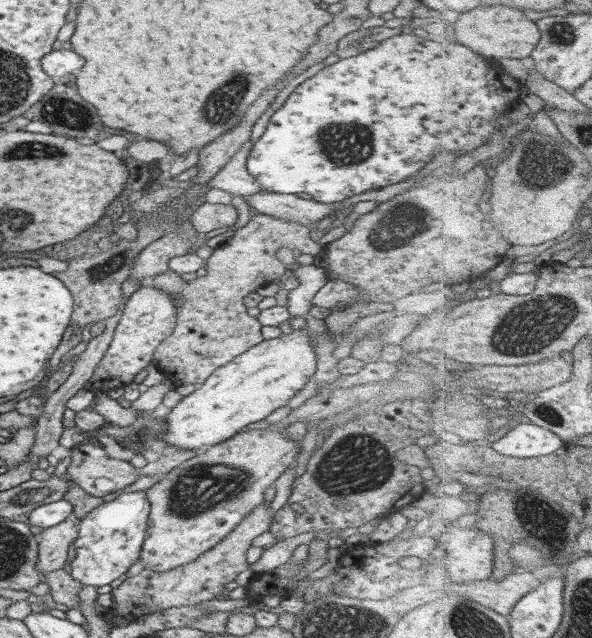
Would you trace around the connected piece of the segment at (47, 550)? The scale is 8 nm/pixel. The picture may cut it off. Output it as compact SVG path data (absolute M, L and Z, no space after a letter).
M64 520L55 526L44 528L41 532L42 540L37 542L37 564L35 568L39 574L46 574L65 567L67 548L71 545L78 531L69 520Z

